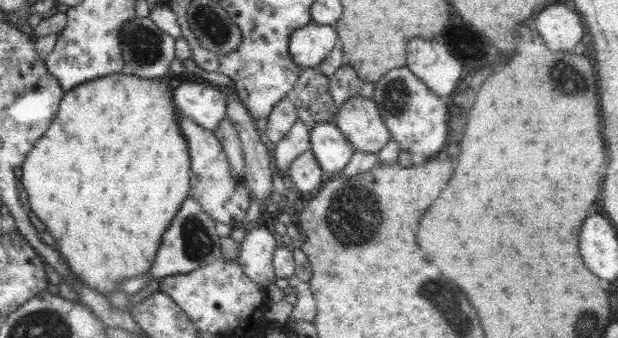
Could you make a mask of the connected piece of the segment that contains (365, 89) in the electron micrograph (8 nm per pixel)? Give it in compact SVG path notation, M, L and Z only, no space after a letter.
M344 64L329 77L329 93L332 95L338 110L346 100L355 96L371 98L375 91L375 83L363 80L349 64Z

